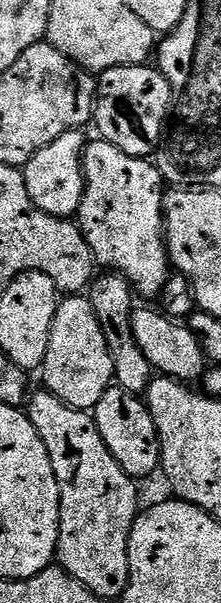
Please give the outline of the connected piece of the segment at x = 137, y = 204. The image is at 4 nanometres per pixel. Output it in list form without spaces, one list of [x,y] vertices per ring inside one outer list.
[[[100,139],[90,140],[86,144],[83,164],[85,194],[79,210],[79,224],[85,242],[93,252],[94,262],[126,277],[134,294],[160,298],[171,276],[169,249],[165,245],[165,193],[161,189],[161,172],[152,160],[127,155],[127,151],[119,151],[119,147]]]

